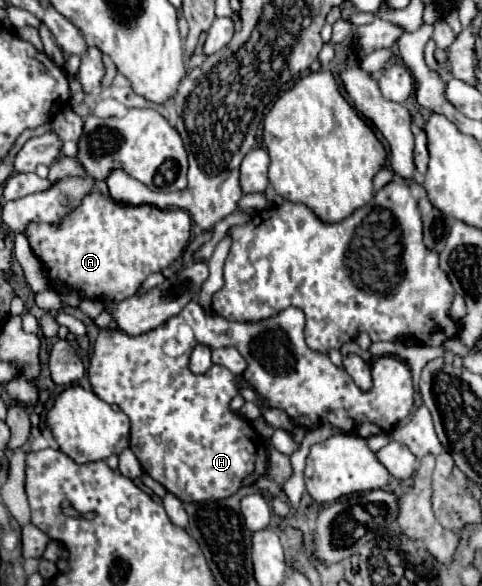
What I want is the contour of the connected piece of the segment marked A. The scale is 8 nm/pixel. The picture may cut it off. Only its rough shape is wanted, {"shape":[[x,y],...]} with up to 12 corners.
{"shape":[[100,192],[30,224],[50,286],[126,300],[186,248],[186,210]]}

